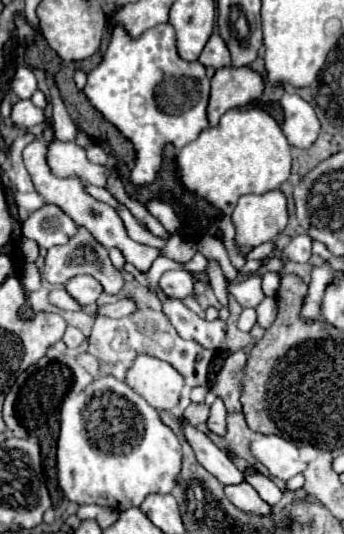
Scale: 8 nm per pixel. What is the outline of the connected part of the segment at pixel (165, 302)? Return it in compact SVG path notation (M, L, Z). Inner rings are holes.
M158 286L156 288L148 288L148 290L154 292L160 298L164 314L170 318L172 326L178 330L178 334L182 338L196 340L198 344L202 344L206 348L212 348L212 350L222 348L224 336L226 336L226 324L220 318L214 320L214 322L202 320L190 308L186 308L182 300L166 296Z

